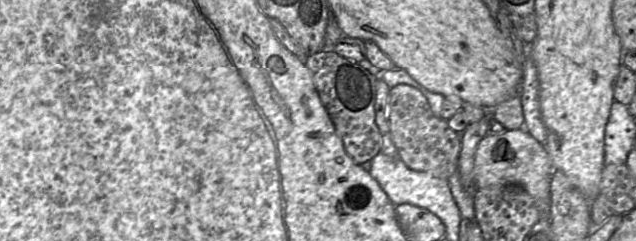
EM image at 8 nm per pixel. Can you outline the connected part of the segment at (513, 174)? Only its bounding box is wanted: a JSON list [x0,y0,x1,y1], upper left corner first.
[474,129,556,203]

